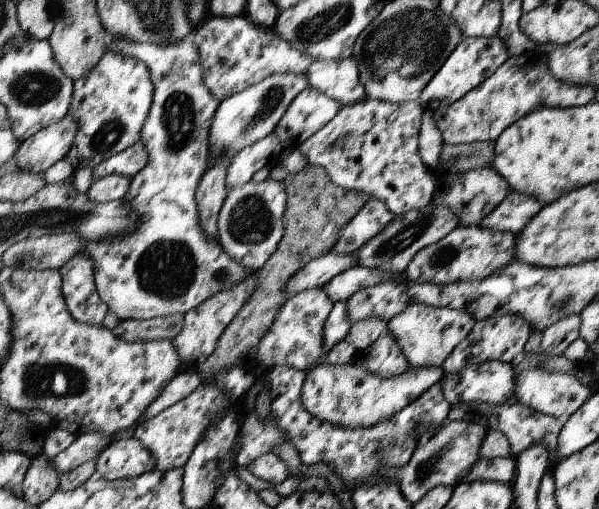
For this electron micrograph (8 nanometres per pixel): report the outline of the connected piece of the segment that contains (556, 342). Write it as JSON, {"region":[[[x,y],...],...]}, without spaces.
{"region":[[[569,316],[555,325],[548,327],[542,334],[539,352],[549,355],[561,355],[564,349],[569,347],[575,339],[580,337],[580,325],[582,319],[579,316]]]}

